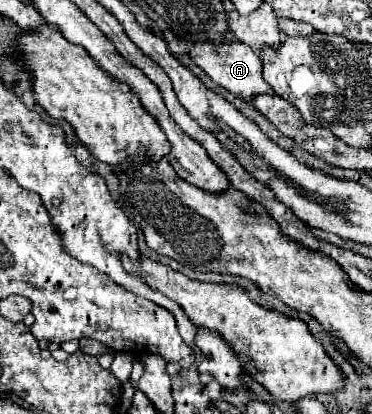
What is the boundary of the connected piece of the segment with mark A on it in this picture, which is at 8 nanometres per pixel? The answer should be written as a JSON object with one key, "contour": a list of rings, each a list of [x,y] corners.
{"contour":[[[189,43],[189,57],[223,89],[229,93],[241,97],[241,99],[253,99],[255,95],[273,95],[273,89],[263,79],[263,63],[261,57],[249,49],[245,43],[227,43],[221,47],[215,47],[213,43]]]}

